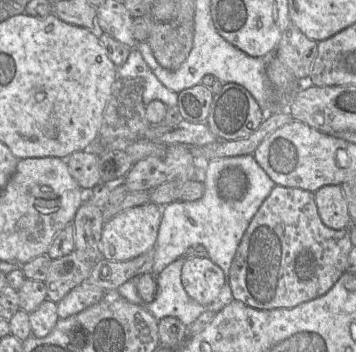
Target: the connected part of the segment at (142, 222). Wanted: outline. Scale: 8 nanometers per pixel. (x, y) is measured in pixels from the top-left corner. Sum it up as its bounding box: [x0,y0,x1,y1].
[100,202,162,262]

